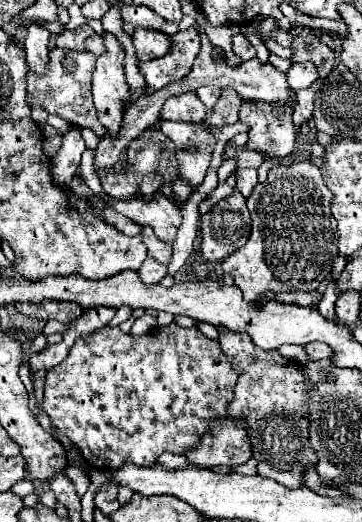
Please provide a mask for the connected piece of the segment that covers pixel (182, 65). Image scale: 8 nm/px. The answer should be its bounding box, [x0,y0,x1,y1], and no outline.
[139,27,201,89]

